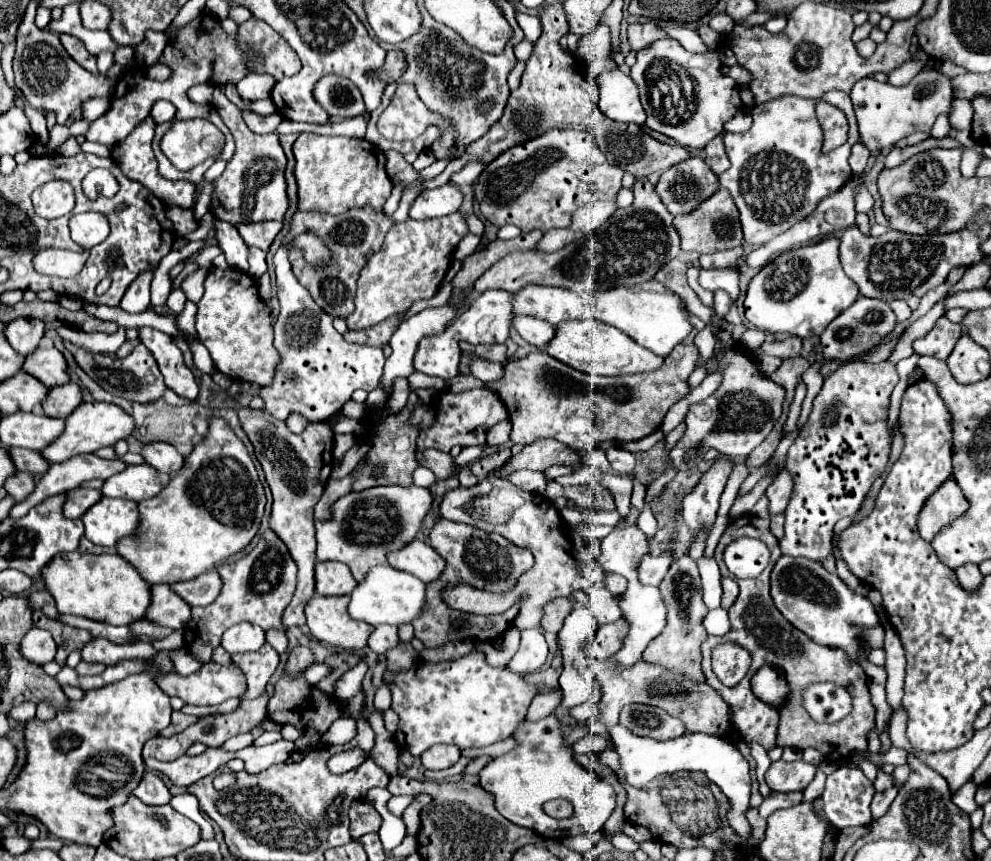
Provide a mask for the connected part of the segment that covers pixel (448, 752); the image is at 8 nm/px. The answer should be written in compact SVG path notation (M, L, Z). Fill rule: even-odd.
M454 745L430 747L430 751L422 753L422 765L426 769L446 769L452 767L458 759L460 759L460 751Z

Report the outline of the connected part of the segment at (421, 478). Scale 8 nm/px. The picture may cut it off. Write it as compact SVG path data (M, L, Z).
M418 467L414 471L414 475L412 475L412 483L420 485L420 487L430 487L434 481L436 481L434 473L430 469L426 469L426 467Z

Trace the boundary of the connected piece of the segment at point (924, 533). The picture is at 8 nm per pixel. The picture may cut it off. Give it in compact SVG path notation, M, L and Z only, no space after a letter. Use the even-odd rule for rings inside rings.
M946 479L930 499L926 499L918 515L918 533L924 541L930 541L942 527L952 523L968 509L968 501L962 495L954 479Z

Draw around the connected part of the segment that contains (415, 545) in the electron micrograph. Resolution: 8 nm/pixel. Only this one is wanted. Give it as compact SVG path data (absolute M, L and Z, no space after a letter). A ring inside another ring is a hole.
M412 539L406 547L402 547L400 551L392 551L386 559L394 569L406 571L406 573L422 579L424 583L438 579L446 565L444 559L430 545L426 545L420 539Z

